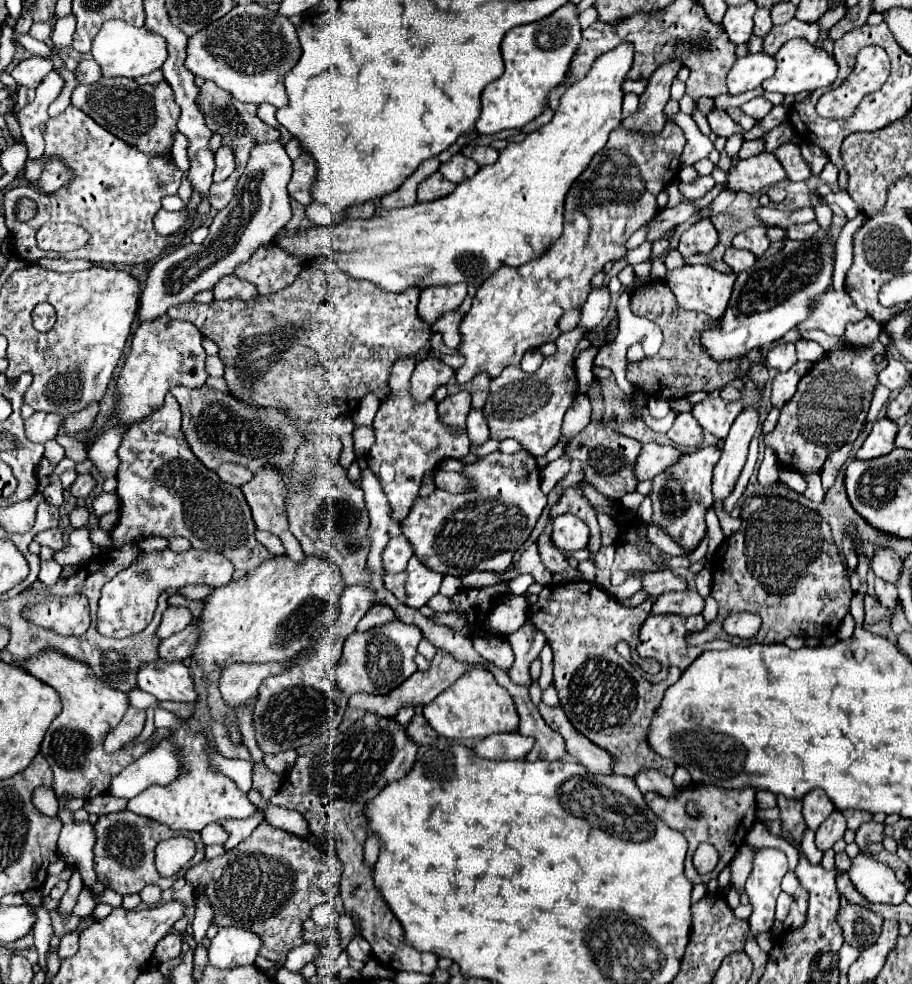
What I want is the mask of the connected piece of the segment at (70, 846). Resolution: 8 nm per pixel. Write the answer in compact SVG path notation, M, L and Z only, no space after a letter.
M60 808L58 818L64 822L64 828L58 838L58 850L60 856L68 864L78 866L84 885L90 885L96 894L102 894L104 886L97 881L93 869L94 844L96 844L96 834L94 826L90 822L74 822L72 812L68 808Z

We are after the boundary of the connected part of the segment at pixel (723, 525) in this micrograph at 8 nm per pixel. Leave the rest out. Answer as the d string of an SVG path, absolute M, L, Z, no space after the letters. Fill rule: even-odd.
M716 500L714 502L716 504L716 516L718 516L718 520L720 520L720 530L722 530L722 534L724 536L730 536L734 530L738 530L738 526L740 526L740 522L736 520L736 518L732 518L728 512L724 512L724 502L722 500Z

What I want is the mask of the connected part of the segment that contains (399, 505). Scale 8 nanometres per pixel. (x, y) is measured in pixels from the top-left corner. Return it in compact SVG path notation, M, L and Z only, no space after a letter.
M410 358L398 360L394 364L390 372L392 398L384 400L378 408L378 414L374 418L374 436L378 434L378 438L370 448L366 459L368 467L376 476L379 470L382 470L380 467L383 462L384 472L392 472L390 476L384 478L384 492L388 496L392 514L400 522L404 520L404 516L408 516L424 476L436 472L444 458L464 458L470 452L470 442L466 432L454 436L452 432L448 432L448 428L444 428L444 424L438 422L438 406L432 398L418 406L412 404L412 398L408 394L408 384L414 368L416 364Z

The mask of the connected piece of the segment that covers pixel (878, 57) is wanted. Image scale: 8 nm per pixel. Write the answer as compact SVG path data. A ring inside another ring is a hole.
M879 46L861 49L856 56L852 76L848 76L838 88L820 96L816 112L822 118L850 118L860 104L862 96L878 90L886 82L891 64L886 52Z

